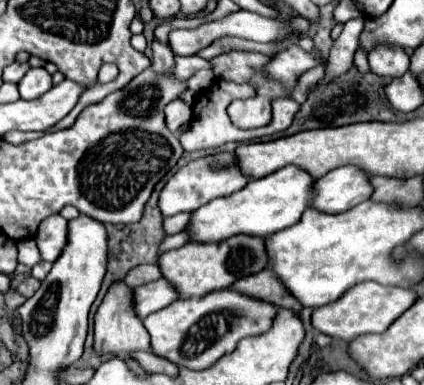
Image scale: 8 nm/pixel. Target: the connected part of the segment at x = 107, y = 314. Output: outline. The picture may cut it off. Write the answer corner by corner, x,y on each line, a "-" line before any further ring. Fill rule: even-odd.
124,279
110,285
102,305
98,307
94,317
94,337
94,349
98,353
126,355
134,351
150,351
150,335
134,311
134,293
132,287
124,283

